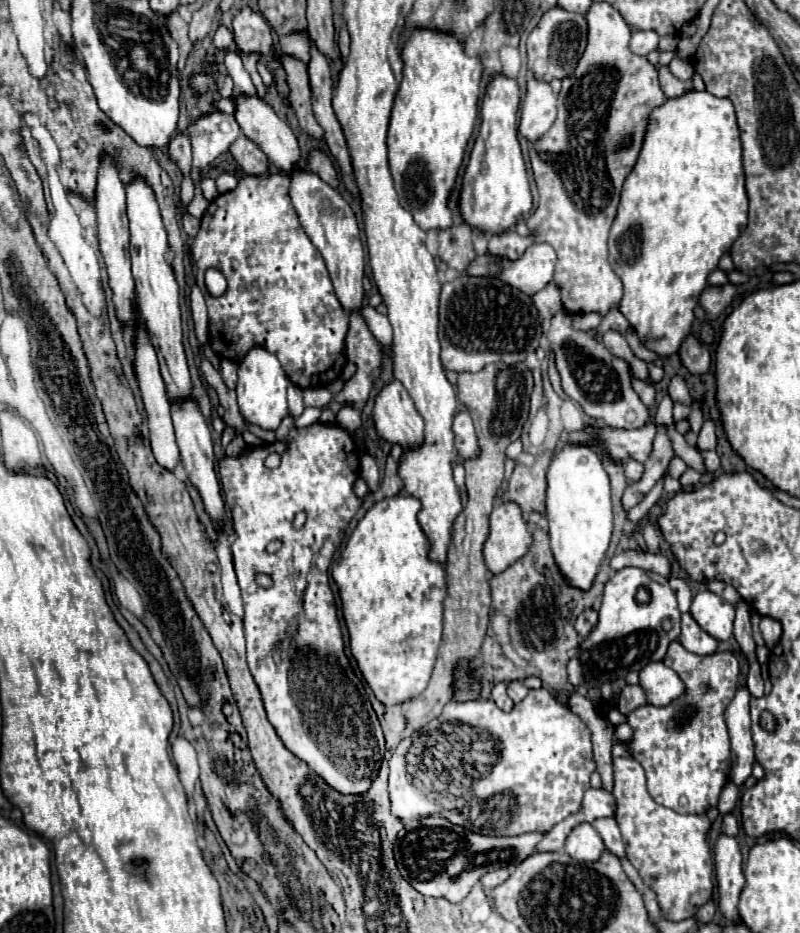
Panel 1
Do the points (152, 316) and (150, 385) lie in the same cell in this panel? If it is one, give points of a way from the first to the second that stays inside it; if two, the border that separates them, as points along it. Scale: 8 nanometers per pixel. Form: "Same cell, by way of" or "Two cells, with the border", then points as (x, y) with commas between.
Two cells, with the border (141, 321), (144, 323), (147, 335), (149, 335), (149, 341), (157, 354), (166, 394), (172, 404)

